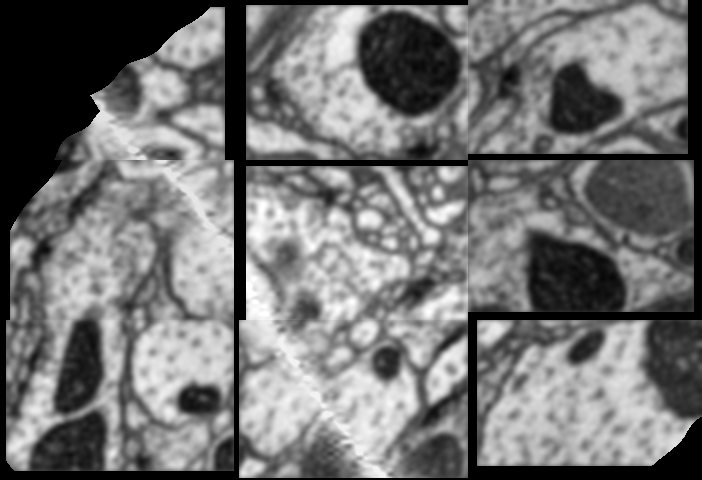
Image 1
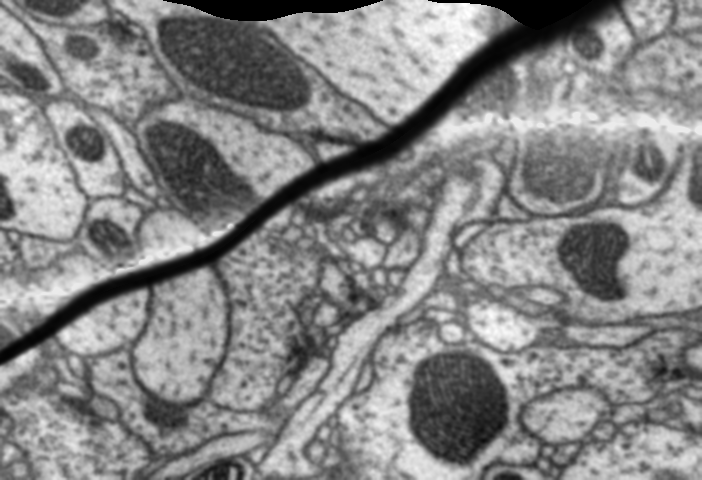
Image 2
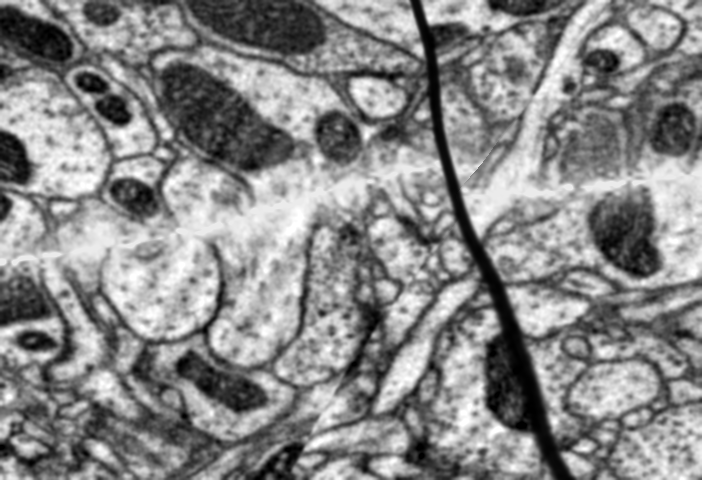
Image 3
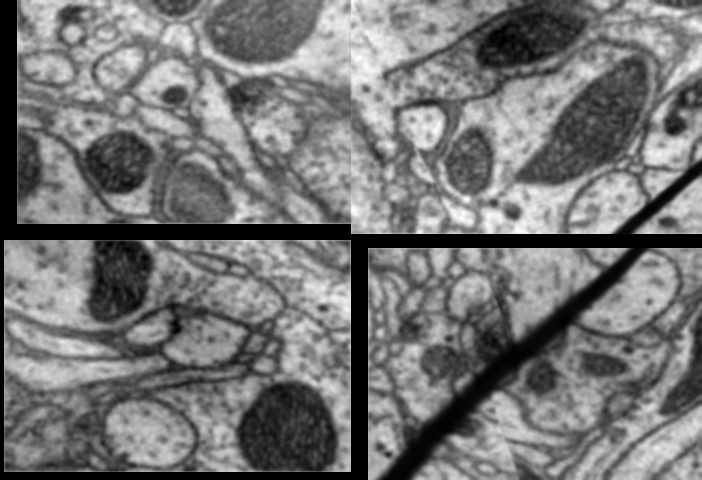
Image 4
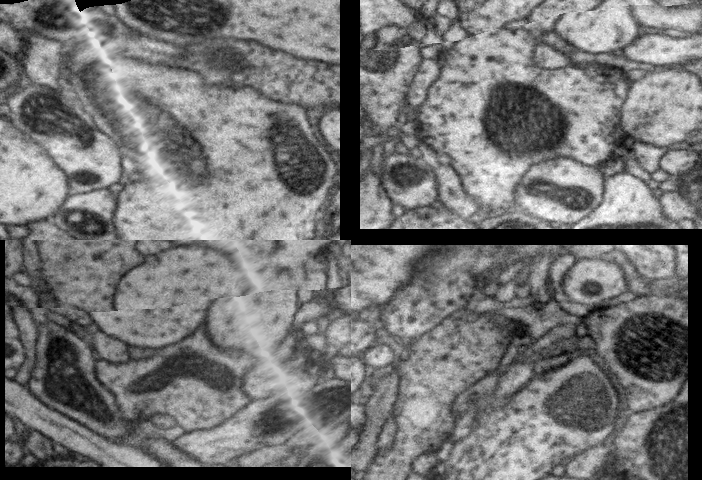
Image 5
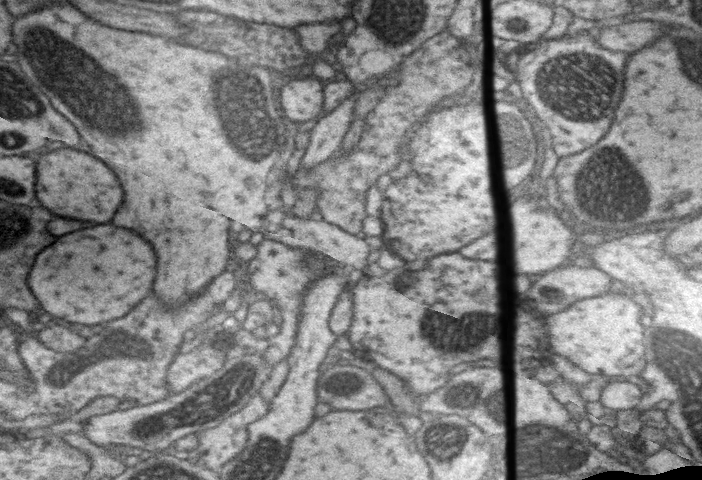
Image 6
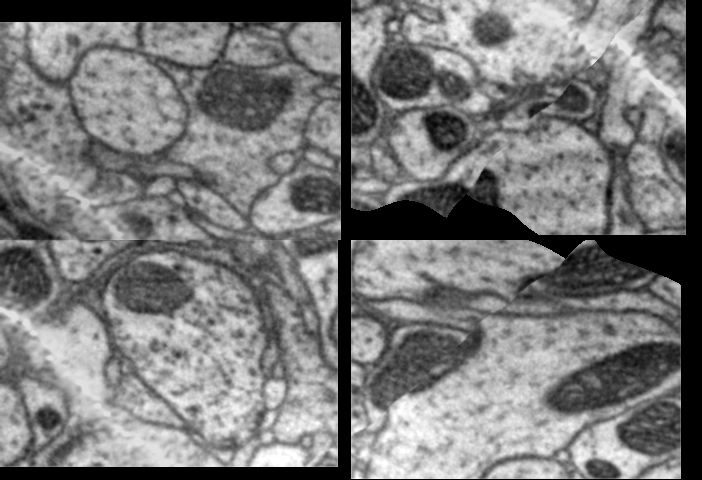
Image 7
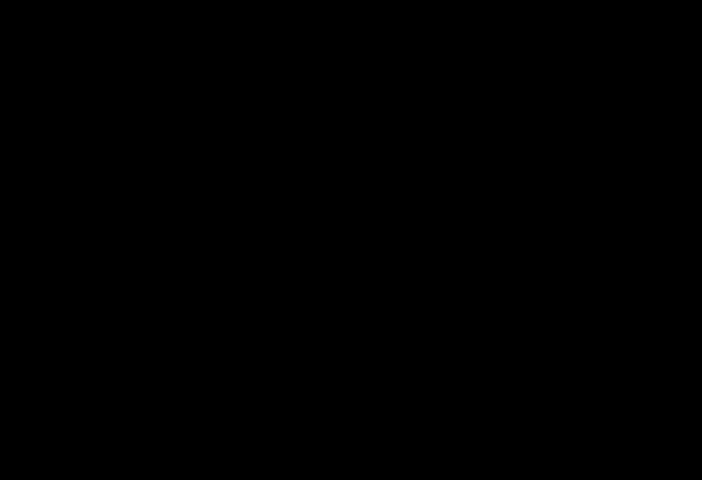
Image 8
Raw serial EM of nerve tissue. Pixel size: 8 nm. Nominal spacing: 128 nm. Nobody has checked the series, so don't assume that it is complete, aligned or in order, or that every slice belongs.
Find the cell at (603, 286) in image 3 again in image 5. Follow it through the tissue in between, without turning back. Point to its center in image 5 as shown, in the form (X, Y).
(646, 12)

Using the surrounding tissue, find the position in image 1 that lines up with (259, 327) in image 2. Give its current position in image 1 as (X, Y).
(301, 249)

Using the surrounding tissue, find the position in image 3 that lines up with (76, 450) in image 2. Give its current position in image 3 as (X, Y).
(145, 437)

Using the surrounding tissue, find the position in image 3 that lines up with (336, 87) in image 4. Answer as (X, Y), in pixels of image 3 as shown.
(456, 37)

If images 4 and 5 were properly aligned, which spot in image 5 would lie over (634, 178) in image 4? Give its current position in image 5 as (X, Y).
(128, 194)

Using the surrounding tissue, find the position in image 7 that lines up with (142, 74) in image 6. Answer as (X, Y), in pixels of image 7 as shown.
(537, 360)

